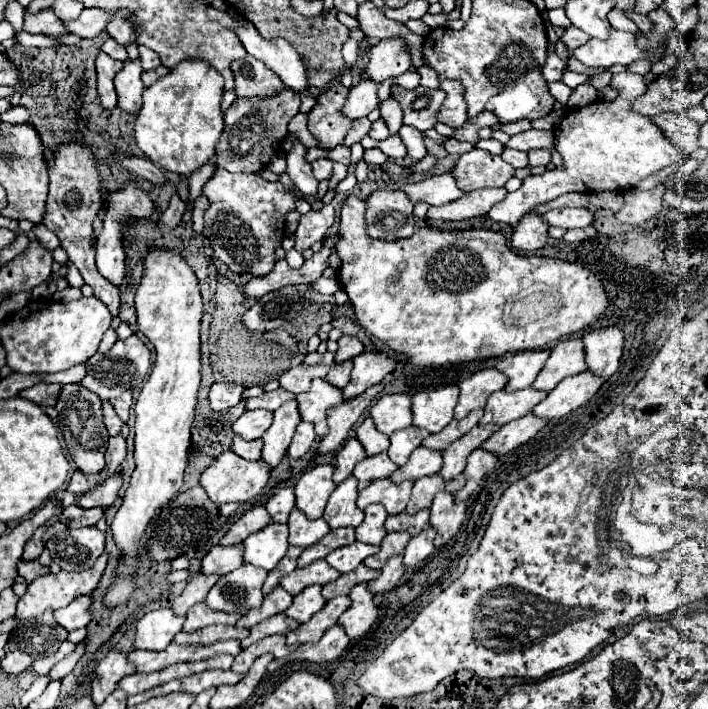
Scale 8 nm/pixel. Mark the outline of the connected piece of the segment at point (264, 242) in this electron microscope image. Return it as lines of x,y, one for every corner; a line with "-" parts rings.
217,168
213,178
203,188
203,194
211,202
205,212
203,234
223,264
243,268
255,278
267,276
275,266
275,250
283,242
285,216
295,210
297,200
313,204
323,198
328,184
329,180
320,181
315,196
299,196
297,188
287,190
279,180
267,182
257,174
231,174
223,168

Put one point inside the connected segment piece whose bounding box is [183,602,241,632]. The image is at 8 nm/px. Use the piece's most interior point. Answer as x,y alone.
198,617

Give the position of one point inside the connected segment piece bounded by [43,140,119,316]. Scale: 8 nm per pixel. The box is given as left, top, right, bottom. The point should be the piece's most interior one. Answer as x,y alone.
75,199

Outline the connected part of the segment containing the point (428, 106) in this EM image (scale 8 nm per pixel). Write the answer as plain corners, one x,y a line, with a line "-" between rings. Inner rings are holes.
395,86
393,98
397,98
403,108
403,124
415,126
425,132
427,128
433,128
437,124
437,114
445,100
445,94
441,88
431,90
417,86
413,90
405,90
401,86

